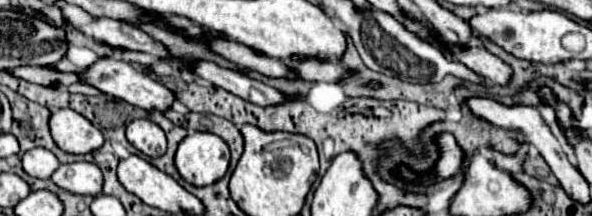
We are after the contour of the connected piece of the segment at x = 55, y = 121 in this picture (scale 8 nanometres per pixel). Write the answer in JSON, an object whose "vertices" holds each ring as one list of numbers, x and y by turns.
{"vertices":[[61,108,49,120,55,144,67,154,89,154,103,146,103,134,81,114]]}

